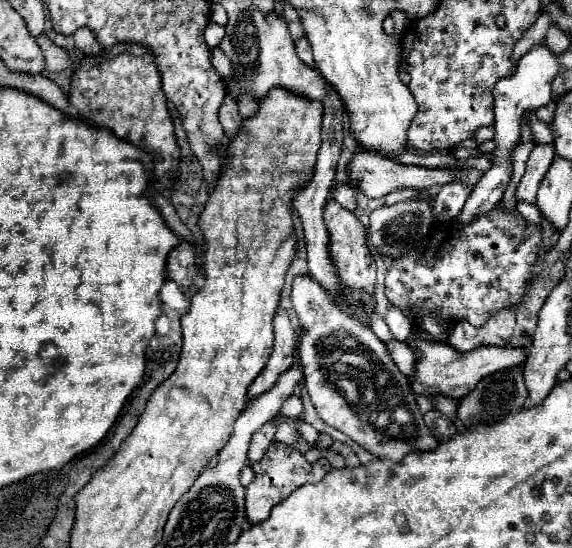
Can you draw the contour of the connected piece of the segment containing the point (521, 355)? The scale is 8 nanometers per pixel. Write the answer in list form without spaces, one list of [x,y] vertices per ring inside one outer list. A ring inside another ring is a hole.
[[[409,336],[407,344],[413,350],[419,350],[419,354],[415,354],[417,372],[415,372],[415,378],[411,380],[413,390],[417,394],[429,392],[429,396],[439,392],[455,400],[461,400],[463,396],[467,396],[467,392],[471,392],[481,378],[507,370],[507,368],[521,366],[525,362],[525,348],[521,346],[481,346],[471,352],[455,352],[455,348],[445,342],[429,342],[429,340],[421,340],[415,336]]]

